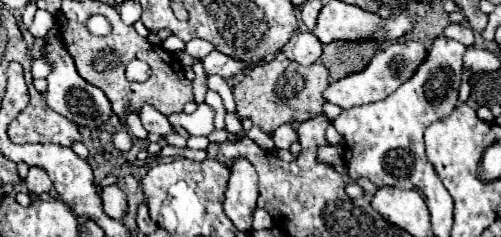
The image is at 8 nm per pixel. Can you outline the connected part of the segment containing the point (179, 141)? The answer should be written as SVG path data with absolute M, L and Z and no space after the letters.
M144 105L140 109L140 119L142 119L142 125L146 127L148 133L156 133L158 137L162 137L168 145L172 147L178 147L178 149L186 149L186 139L182 135L178 135L172 127L172 123L168 121L166 115L162 115L160 111L156 111L154 107L150 105Z

